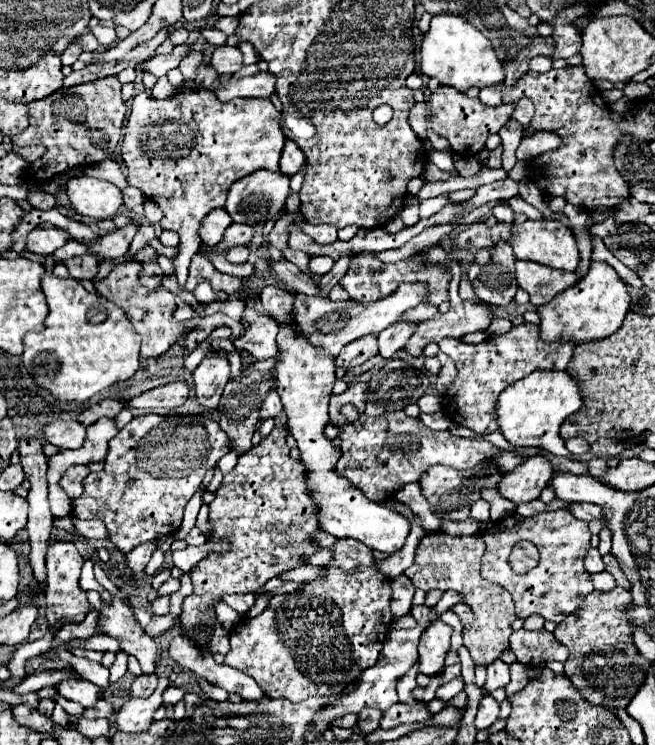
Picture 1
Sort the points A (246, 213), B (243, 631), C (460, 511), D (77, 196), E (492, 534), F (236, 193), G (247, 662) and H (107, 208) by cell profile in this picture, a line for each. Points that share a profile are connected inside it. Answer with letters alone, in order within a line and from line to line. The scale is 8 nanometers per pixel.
A F
B G
C
D H
E

